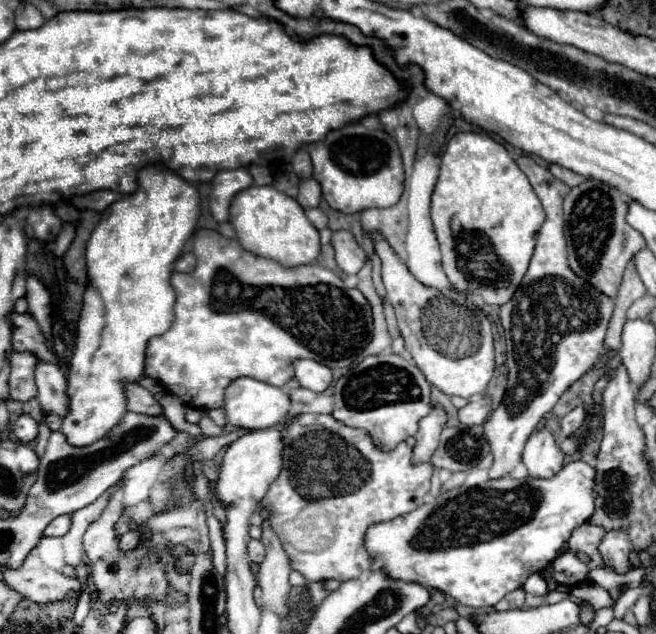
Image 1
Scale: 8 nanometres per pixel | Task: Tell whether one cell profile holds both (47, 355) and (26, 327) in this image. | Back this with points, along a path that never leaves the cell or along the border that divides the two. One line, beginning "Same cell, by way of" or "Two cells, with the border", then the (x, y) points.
Same cell, by way of (37, 340)

